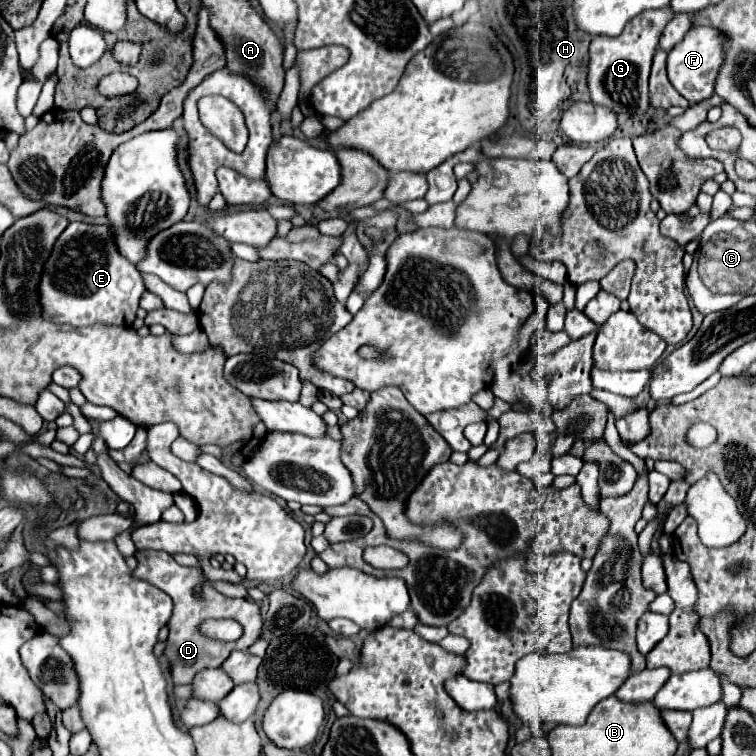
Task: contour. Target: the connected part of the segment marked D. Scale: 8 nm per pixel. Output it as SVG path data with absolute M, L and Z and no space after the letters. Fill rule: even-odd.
M138 550L136 560L138 560L138 566L136 566L132 576L164 590L174 600L174 612L172 612L172 618L166 624L168 626L168 640L166 640L166 648L164 648L164 656L168 658L170 676L172 676L174 686L190 684L192 678L196 676L196 672L200 672L204 668L220 668L222 662L230 656L232 650L246 650L248 646L252 646L258 640L258 636L262 632L262 616L260 616L260 608L254 600L228 598L228 596L220 594L210 584L210 580L204 576L200 566L192 566L192 568L180 566L172 556L168 556L168 552ZM194 586L204 586L206 600L198 600L194 596ZM220 618L236 620L244 630L242 636L234 642L222 642L222 640L208 638L200 632L202 622L220 620Z

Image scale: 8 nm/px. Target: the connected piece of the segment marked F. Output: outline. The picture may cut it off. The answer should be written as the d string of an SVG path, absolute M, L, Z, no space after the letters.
M694 26L684 36L684 40L668 52L668 80L690 104L702 102L714 94L714 78L724 58L724 42L726 36L722 36L722 32L718 32L716 28Z

